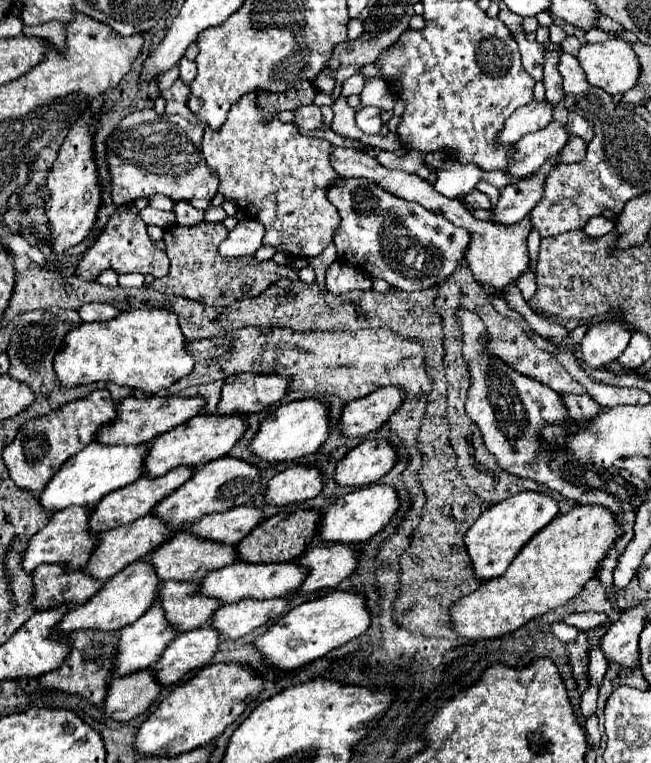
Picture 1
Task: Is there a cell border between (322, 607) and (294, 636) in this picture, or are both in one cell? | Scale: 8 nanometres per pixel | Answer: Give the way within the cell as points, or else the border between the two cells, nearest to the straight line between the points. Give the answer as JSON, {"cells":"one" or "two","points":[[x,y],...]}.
{"cells":"one","points":[[297,613]]}

